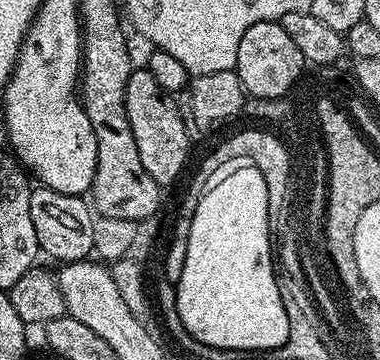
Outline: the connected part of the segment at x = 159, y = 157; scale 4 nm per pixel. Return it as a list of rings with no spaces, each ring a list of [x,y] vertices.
[[[147,68],[134,69],[127,80],[127,120],[131,120],[131,132],[135,135],[135,148],[139,148],[139,160],[143,160],[143,168],[151,172],[151,180],[169,181],[184,168],[185,121],[181,115],[178,99],[163,88],[159,88],[155,76]]]

